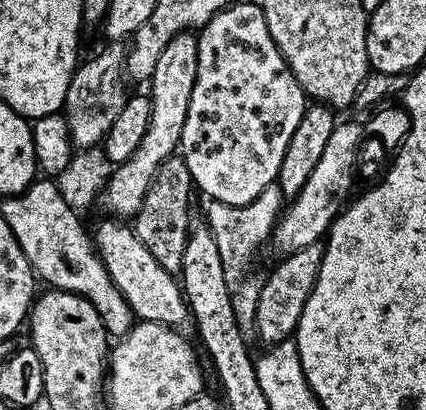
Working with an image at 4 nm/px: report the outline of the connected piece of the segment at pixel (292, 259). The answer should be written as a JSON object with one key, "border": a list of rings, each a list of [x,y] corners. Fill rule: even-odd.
{"border":[[[316,242],[298,251],[288,252],[282,258],[285,260],[269,276],[264,276],[258,308],[255,309],[254,325],[256,338],[261,338],[267,343],[265,345],[288,340],[296,332],[299,317],[303,313],[303,305],[307,305],[307,297],[311,297],[311,289],[319,277],[322,250],[322,244]]]}

